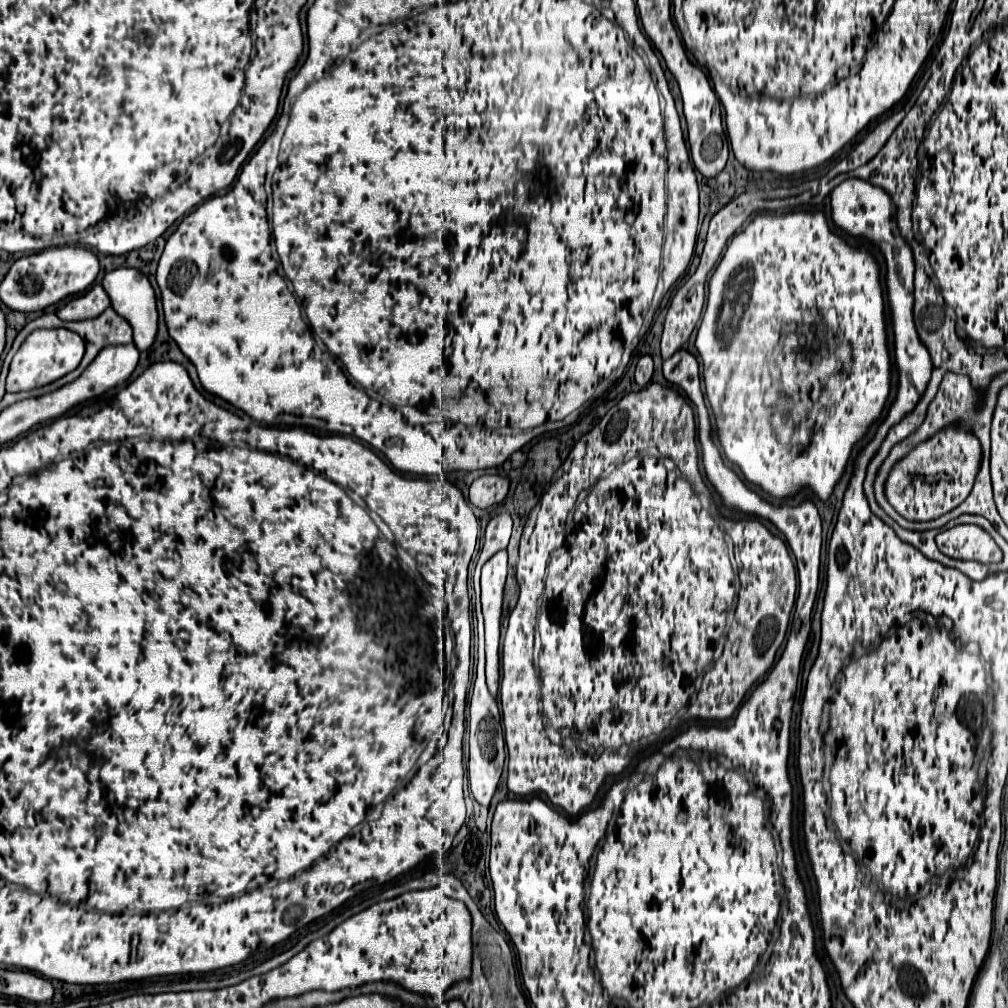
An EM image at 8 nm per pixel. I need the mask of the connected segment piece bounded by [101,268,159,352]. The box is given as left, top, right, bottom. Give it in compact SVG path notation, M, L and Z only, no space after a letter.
M117 268L113 272L107 272L103 278L103 288L111 298L111 306L115 308L117 314L121 314L133 328L133 342L137 350L147 350L155 336L157 336L157 326L159 326L159 312L157 312L157 302L155 302L155 292L147 280L145 274L141 274L137 268Z

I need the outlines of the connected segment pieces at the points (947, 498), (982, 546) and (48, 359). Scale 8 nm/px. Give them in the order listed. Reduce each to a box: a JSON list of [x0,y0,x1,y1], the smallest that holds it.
[[885,442,981,520],[935,524,1001,562],[7,328,85,392]]

